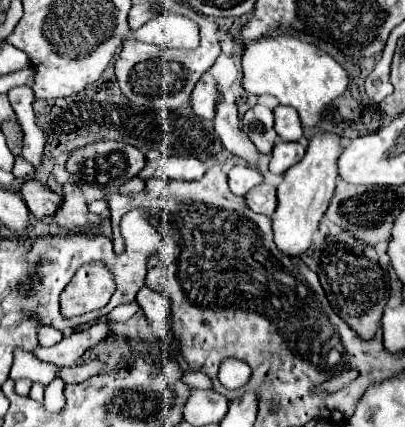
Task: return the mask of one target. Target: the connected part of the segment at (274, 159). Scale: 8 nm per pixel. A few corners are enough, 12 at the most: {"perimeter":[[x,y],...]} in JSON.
{"perimeter":[[278,141],[268,169],[282,175],[304,157],[300,141]]}

